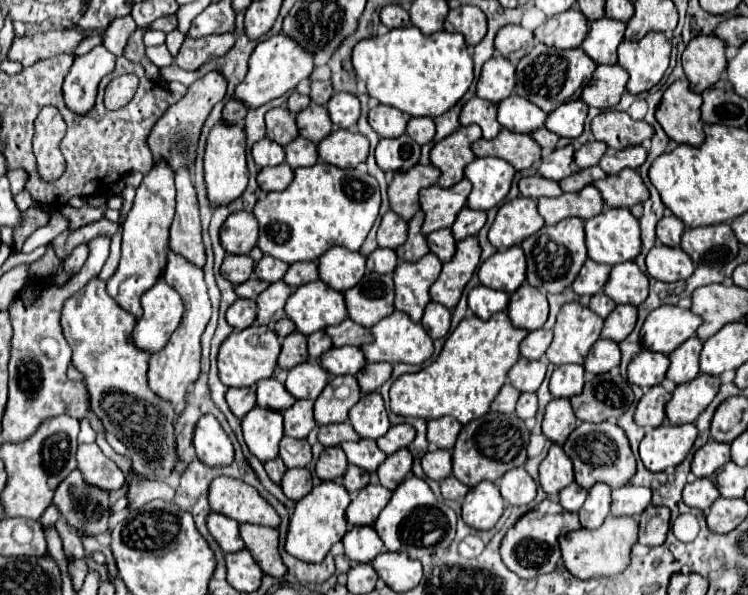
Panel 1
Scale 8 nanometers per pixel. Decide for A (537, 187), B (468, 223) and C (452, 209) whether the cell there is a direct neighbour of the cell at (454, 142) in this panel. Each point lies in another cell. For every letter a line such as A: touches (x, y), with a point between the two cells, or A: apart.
A: apart
B: apart
C: touches (452, 185)

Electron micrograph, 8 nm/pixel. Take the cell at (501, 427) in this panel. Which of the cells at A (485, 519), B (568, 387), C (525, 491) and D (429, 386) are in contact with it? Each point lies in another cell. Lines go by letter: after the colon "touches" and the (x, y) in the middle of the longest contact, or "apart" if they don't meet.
A: touches (482, 481)
B: apart
C: touches (509, 469)
D: touches (475, 418)

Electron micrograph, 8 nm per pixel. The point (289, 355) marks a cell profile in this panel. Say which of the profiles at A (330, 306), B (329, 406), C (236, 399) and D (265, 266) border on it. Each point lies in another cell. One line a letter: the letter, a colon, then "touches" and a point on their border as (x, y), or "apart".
A: touches (302, 333)
B: apart
C: apart
D: apart

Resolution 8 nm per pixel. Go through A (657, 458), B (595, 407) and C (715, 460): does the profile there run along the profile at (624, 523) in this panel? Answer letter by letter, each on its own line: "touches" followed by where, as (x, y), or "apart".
A: apart
B: apart
C: apart

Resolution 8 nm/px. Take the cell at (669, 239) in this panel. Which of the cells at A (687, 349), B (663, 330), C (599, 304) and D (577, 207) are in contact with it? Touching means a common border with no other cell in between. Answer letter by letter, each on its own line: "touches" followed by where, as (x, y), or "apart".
A: apart
B: apart
C: apart
D: apart

